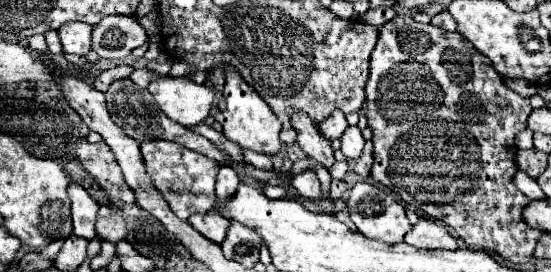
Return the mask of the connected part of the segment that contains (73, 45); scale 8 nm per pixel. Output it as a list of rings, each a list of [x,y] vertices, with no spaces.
[[[74,21],[74,23],[64,23],[58,29],[60,35],[60,43],[64,53],[76,53],[76,55],[86,55],[90,51],[90,35],[92,35],[92,27],[88,27],[86,23]]]

